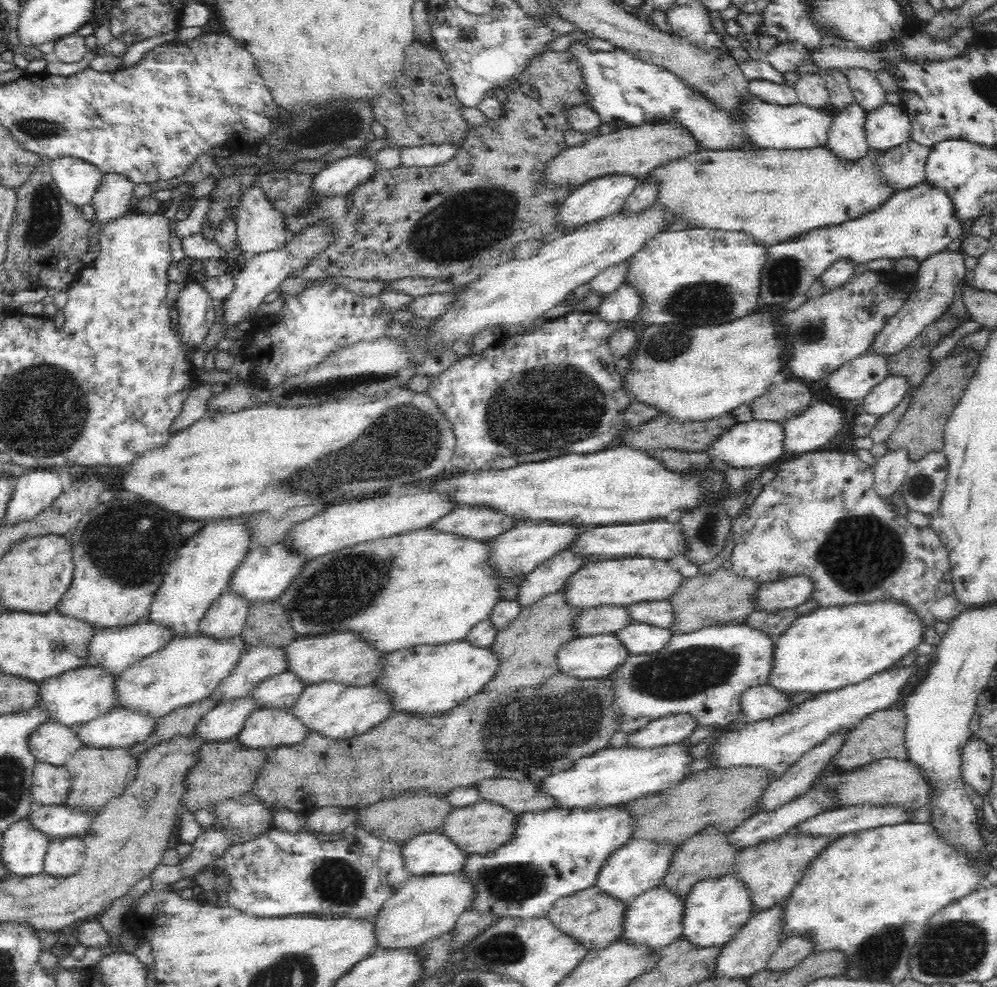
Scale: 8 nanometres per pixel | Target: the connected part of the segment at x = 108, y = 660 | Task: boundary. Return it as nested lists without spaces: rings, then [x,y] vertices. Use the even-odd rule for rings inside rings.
[[[146,619],[137,624],[118,626],[118,628],[97,627],[88,646],[88,649],[90,649],[90,654],[88,654],[89,663],[102,665],[118,676],[126,668],[130,668],[132,664],[140,662],[143,658],[166,646],[174,637],[176,637],[174,628]]]

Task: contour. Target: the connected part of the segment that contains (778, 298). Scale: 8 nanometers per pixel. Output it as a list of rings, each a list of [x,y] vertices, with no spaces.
[[[925,180],[913,187],[896,191],[881,210],[856,221],[810,230],[790,241],[768,247],[768,260],[760,278],[760,300],[762,304],[776,306],[774,312],[780,314],[784,310],[794,310],[810,286],[838,259],[850,259],[856,265],[880,258],[897,260],[911,257],[920,262],[934,253],[946,250],[956,238],[963,238],[967,233],[963,222],[956,217],[951,195],[947,190],[930,185]]]

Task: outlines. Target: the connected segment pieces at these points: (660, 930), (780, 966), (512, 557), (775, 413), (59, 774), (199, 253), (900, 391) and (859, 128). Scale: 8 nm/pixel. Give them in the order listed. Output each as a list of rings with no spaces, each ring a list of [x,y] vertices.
[[[664,884],[628,900],[621,939],[651,946],[655,951],[674,944],[684,932],[684,912],[686,912],[686,901],[684,900],[685,897],[680,897]]]
[[[788,935],[776,947],[767,962],[771,971],[781,971],[792,968],[816,950],[816,941],[808,935]]]
[[[520,520],[512,530],[500,534],[498,538],[491,539],[493,548],[492,566],[499,570],[505,581],[520,575],[531,574],[539,565],[552,559],[562,550],[572,549],[585,529],[587,529],[586,526],[578,525],[578,523]]]
[[[802,379],[782,380],[771,384],[764,394],[750,404],[752,418],[761,421],[772,420],[784,424],[788,419],[804,414],[814,400],[810,382]]]
[[[37,762],[33,770],[31,797],[34,806],[64,805],[70,794],[72,777],[65,765]]]
[[[201,232],[182,238],[181,245],[185,256],[188,256],[188,258],[200,258],[202,261],[232,262],[232,260],[238,260],[238,256],[244,254],[240,243],[237,243],[230,252],[226,252],[216,240],[204,238]]]
[[[888,375],[860,401],[861,409],[878,416],[896,406],[908,390],[908,378],[904,375]]]
[[[856,100],[838,110],[830,126],[827,148],[850,161],[866,155],[870,148],[866,131],[868,114]]]

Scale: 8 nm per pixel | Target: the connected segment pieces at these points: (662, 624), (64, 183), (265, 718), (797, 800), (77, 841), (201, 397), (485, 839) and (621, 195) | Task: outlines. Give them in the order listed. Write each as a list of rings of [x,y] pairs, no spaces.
[[[670,601],[641,602],[628,605],[635,623],[647,623],[659,628],[672,629],[675,625],[675,611]]]
[[[74,157],[56,158],[49,165],[57,189],[68,202],[78,208],[90,204],[103,173],[92,163]]]
[[[262,706],[253,710],[236,739],[249,747],[295,745],[304,740],[311,730],[291,709]]]
[[[810,785],[802,794],[795,796],[792,800],[785,802],[782,806],[776,807],[774,810],[760,810],[755,815],[752,815],[748,820],[745,820],[740,826],[737,826],[732,833],[728,834],[729,839],[734,843],[740,845],[740,850],[760,844],[761,842],[768,842],[772,839],[777,839],[790,829],[794,829],[802,822],[810,820],[829,810],[836,809],[839,798],[836,786],[828,785]]]
[[[73,836],[56,839],[48,846],[44,860],[46,873],[57,877],[76,874],[84,866],[86,845],[83,838]]]
[[[198,382],[196,387],[188,392],[188,396],[182,403],[182,408],[170,425],[170,432],[176,433],[188,428],[193,422],[202,419],[207,415],[206,401],[212,395],[211,387],[213,384]]]
[[[482,800],[472,806],[468,805],[452,810],[441,830],[469,855],[487,855],[514,841],[518,820],[519,814],[507,806]]]
[[[612,173],[600,175],[573,189],[564,201],[564,206],[560,210],[561,224],[560,228],[565,228],[564,232],[574,230],[578,225],[588,222],[596,222],[600,218],[616,214],[624,207],[624,203],[636,186],[637,179],[635,175],[628,173]]]

